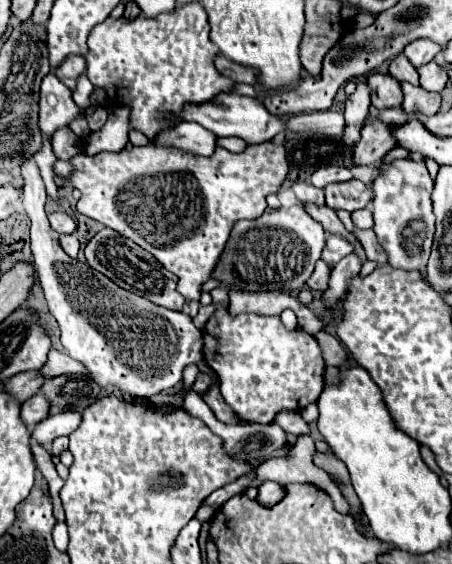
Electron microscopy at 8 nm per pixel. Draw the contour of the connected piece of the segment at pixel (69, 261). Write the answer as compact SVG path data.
M33 159L25 161L21 165L21 173L25 179L23 187L23 207L25 213L31 219L31 251L35 259L35 271L39 277L41 271L41 287L45 291L45 299L49 303L51 315L57 319L61 327L61 343L69 357L83 363L89 377L101 387L101 389L119 389L121 393L147 399L151 395L157 395L161 391L173 389L177 383L183 381L183 369L189 363L201 363L203 357L203 333L193 325L191 317L183 311L171 311L165 307L159 307L145 297L133 295L119 285L115 285L111 279L101 275L99 271L91 269L87 263L69 257L61 245L59 245L59 233L55 233L47 221L45 213L45 185L39 175L39 167Z

